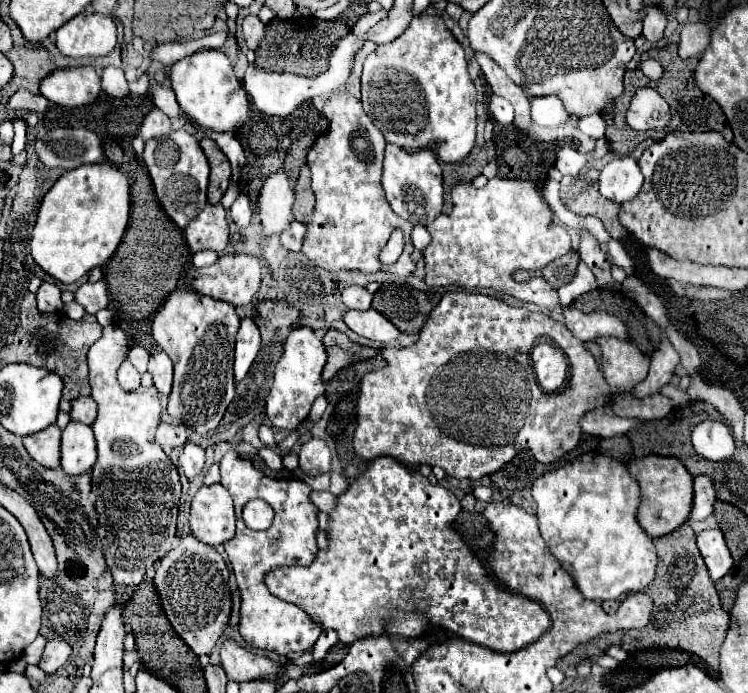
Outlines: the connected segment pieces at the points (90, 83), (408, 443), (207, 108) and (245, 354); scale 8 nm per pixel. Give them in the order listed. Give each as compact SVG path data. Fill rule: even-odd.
M83 65L51 71L41 79L39 89L41 95L51 103L57 103L61 107L81 107L97 99L101 83L95 67Z
M445 293L429 315L417 343L403 349L381 349L387 365L367 373L357 393L357 429L353 451L365 461L389 455L403 465L443 467L453 479L481 479L499 471L521 449L531 449L541 463L555 463L569 453L581 437L581 417L609 401L609 385L593 355L569 329L543 313L509 307L505 301L479 293ZM537 337L551 337L567 355L569 381L563 391L545 393L529 367L529 351Z
M197 51L189 57L179 59L169 69L169 81L171 81L171 87L175 91L179 107L193 119L193 123L197 123L201 127L209 127L209 129L215 129L215 131L233 131L233 129L241 127L245 123L247 115L249 115L247 93L241 87L241 83L237 81L237 77L233 75L233 67L231 67L229 57L221 51Z
M241 319L235 345L235 381L243 381L261 349L261 335L251 319Z

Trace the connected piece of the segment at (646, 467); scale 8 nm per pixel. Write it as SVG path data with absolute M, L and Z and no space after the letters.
M649 455L643 459L633 459L627 465L627 469L641 489L641 505L637 511L637 523L649 537L667 535L687 521L691 501L693 501L693 479L689 477L687 469L677 459Z

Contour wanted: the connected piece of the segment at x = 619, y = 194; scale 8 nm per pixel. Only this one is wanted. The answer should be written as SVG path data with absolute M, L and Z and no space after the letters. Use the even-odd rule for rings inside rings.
M617 157L601 169L599 193L619 205L637 197L643 187L643 173L633 157Z

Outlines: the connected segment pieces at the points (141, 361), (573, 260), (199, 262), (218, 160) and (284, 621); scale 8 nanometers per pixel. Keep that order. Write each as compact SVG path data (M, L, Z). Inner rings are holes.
M142 347L132 348L127 355L127 360L129 362L131 362L132 364L139 365L139 370L141 374L147 371L146 364L148 364L149 359L149 352L143 349Z
M569 251L567 255L563 255L563 257L547 263L543 269L537 269L537 271L515 271L513 273L513 279L515 281L527 281L531 277L543 277L545 281L551 283L553 289L559 289L561 285L573 281L577 263L579 263L577 253L575 251Z
M201 251L201 253L195 253L195 255L193 255L193 265L195 265L195 267L209 267L209 265L213 265L217 259L219 259L217 253L213 253L213 251Z
M203 137L201 139L201 149L203 153L207 155L209 159L209 165L211 165L211 177L209 177L209 203L219 203L227 185L229 185L229 179L231 179L231 165L229 165L229 159L223 155L223 151L215 145L213 139L209 137Z
M227 451L219 463L221 485L231 493L235 501L237 533L233 539L225 541L225 551L233 565L239 593L241 593L241 637L259 649L269 649L279 655L289 655L297 651L309 651L319 635L321 625L313 621L303 609L293 603L281 601L265 585L267 573L277 567L307 567L317 557L317 507L311 501L311 487L299 479L271 479L253 467L249 459L243 459L237 451ZM251 499L263 499L271 503L275 511L273 525L267 531L253 531L241 519L241 509Z

